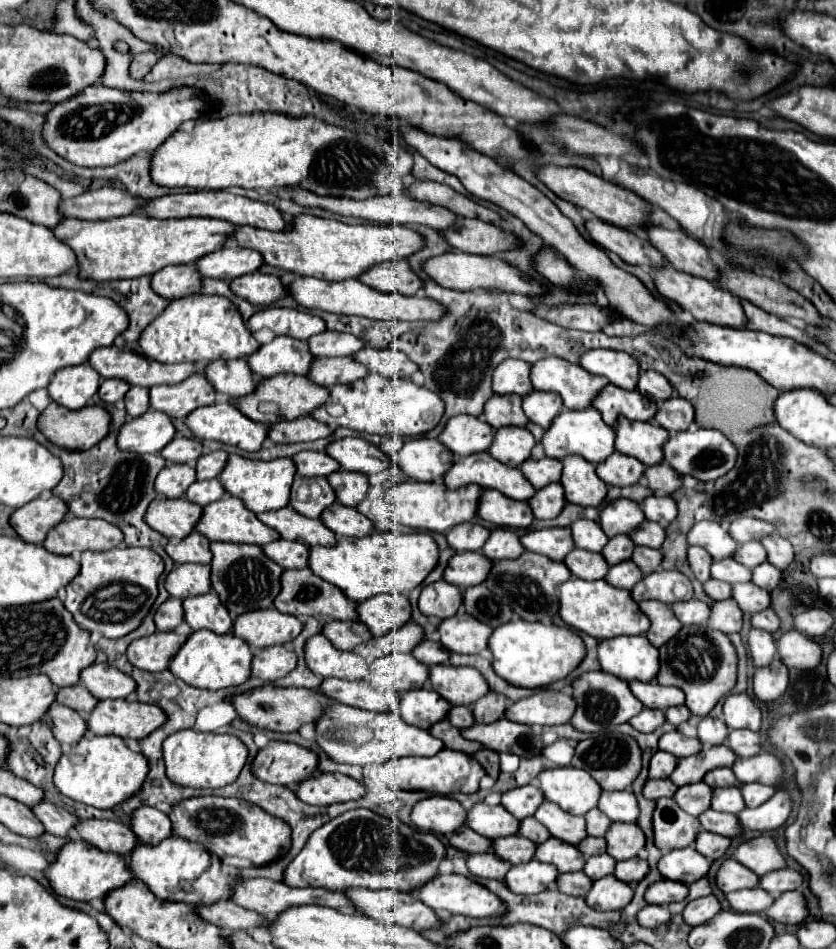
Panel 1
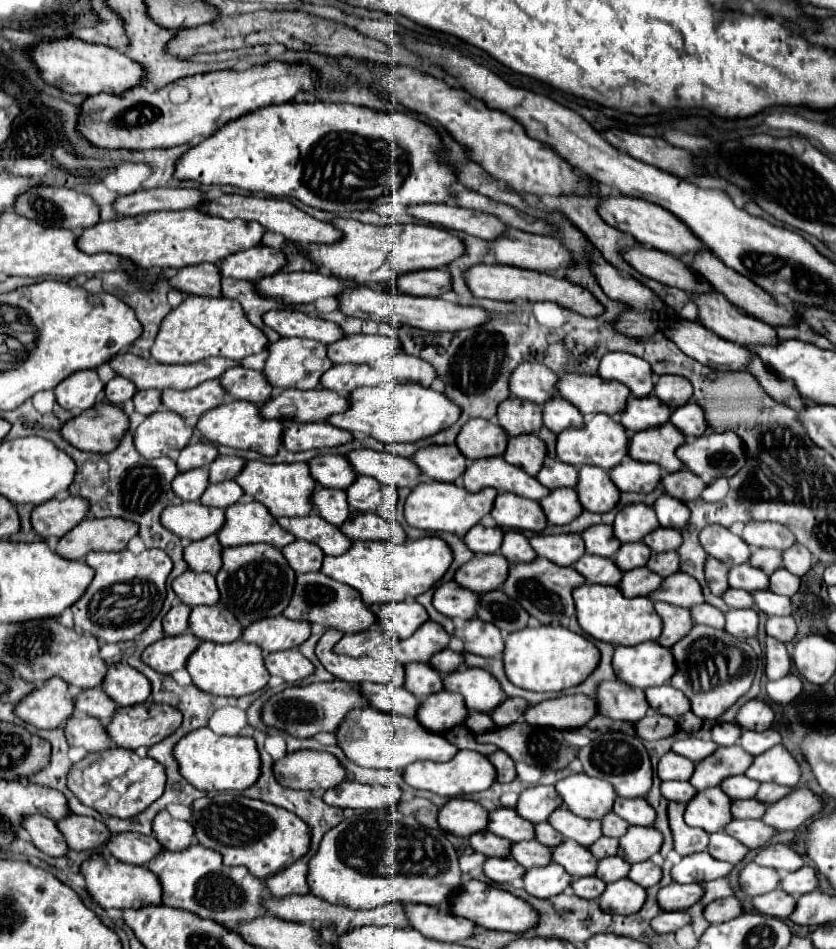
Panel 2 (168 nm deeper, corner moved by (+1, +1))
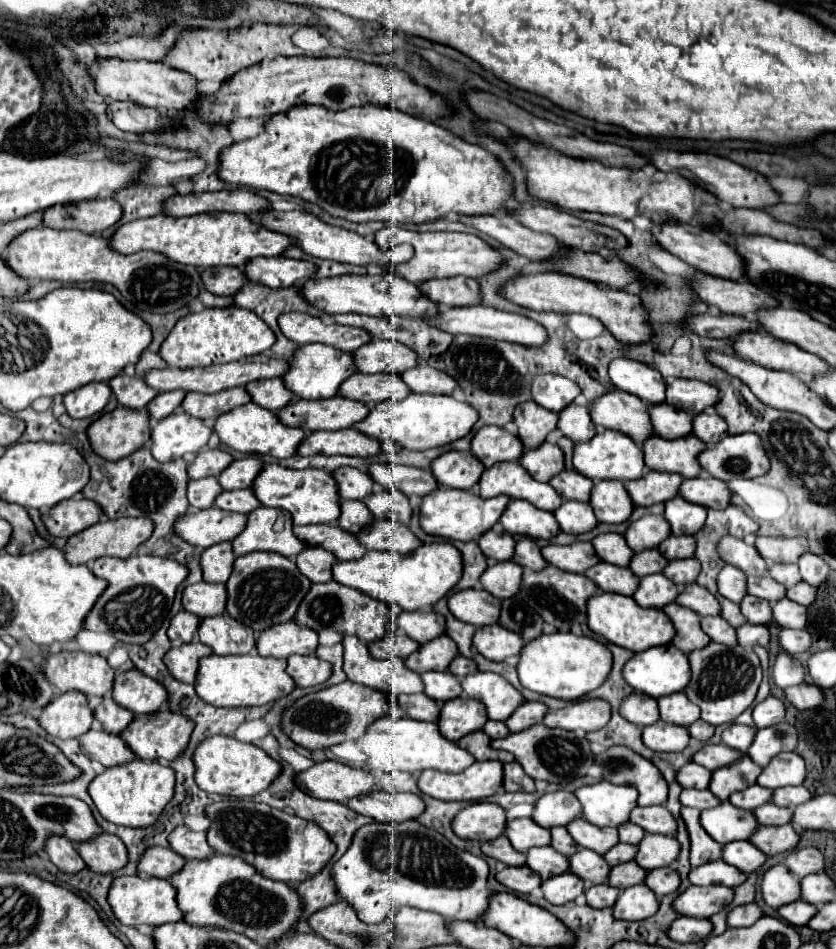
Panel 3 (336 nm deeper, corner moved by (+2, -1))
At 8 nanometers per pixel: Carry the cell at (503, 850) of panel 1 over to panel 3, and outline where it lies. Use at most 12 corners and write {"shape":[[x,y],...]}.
{"shape":[[551,846],[531,848],[527,866],[543,880],[569,870],[567,856]]}

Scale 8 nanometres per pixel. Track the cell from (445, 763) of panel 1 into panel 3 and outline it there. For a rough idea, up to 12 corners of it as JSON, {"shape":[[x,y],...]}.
{"shape":[[501,762],[459,774],[421,772],[419,790],[437,800],[477,802],[503,786]]}

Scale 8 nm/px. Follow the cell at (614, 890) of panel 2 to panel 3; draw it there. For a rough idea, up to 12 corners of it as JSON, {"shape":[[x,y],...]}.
{"shape":[[647,886],[621,890],[613,916],[645,920],[659,910],[659,900]]}

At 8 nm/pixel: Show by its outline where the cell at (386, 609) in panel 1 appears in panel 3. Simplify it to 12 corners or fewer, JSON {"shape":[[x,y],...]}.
{"shape":[[435,610],[399,612],[397,624],[425,644],[445,634]]}

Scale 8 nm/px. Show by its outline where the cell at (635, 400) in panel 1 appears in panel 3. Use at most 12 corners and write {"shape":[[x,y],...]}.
{"shape":[[669,404],[649,406],[655,432],[665,440],[691,434],[693,418]]}

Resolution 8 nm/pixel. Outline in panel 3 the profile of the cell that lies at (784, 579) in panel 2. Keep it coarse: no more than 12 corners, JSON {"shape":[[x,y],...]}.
{"shape":[[799,582],[787,590],[787,598],[801,606],[811,606],[817,588]]}

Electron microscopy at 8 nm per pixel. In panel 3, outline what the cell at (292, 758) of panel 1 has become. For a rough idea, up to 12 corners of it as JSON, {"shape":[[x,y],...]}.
{"shape":[[341,762],[295,776],[319,800],[343,802],[375,790],[375,778]]}

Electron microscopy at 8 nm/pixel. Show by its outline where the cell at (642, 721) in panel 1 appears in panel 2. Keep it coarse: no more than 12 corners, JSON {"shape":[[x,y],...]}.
{"shape":[[648,712],[634,724],[644,740],[660,740],[676,734],[670,716]]}

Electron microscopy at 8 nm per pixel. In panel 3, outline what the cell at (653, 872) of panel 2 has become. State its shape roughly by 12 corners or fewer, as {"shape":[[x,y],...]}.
{"shape":[[657,868],[645,884],[661,898],[677,892],[681,884],[677,870]]}

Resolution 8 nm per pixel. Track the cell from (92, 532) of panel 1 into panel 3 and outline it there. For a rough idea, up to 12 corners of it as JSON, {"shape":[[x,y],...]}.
{"shape":[[149,518],[97,522],[71,536],[69,564],[129,558],[153,534]]}

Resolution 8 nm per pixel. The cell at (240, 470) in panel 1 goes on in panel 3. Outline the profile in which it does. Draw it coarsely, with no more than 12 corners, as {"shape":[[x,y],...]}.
{"shape":[[267,464],[253,482],[263,506],[293,522],[339,518],[337,482],[325,470]]}

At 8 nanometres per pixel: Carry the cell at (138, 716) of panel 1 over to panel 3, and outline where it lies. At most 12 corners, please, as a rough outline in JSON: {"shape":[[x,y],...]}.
{"shape":[[161,710],[121,734],[145,762],[175,760],[195,724]]}

